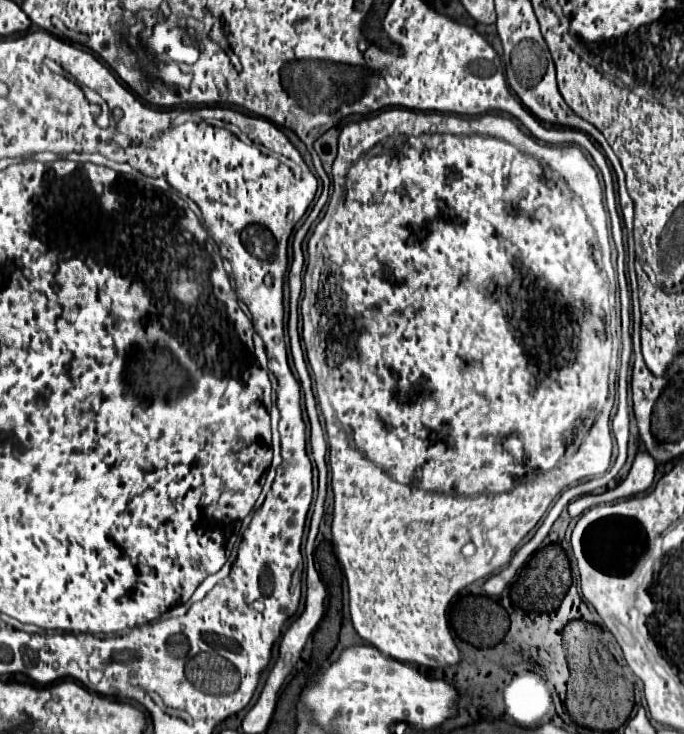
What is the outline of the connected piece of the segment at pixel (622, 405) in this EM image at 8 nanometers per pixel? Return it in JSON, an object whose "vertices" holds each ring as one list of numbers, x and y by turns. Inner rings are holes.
{"vertices":[[619,379,619,407,613,418,613,435,619,443,619,469,627,457,627,439,629,439,629,407,627,407,627,379]]}

